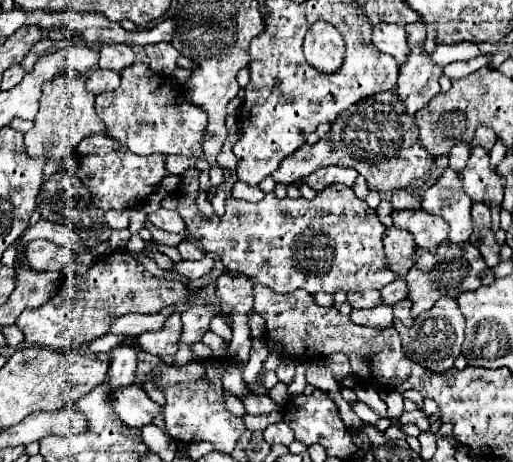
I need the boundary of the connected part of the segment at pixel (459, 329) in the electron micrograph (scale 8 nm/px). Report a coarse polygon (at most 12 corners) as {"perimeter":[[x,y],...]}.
{"perimeter":[[442,297],[412,327],[394,319],[406,357],[430,371],[452,369],[464,317]]}

